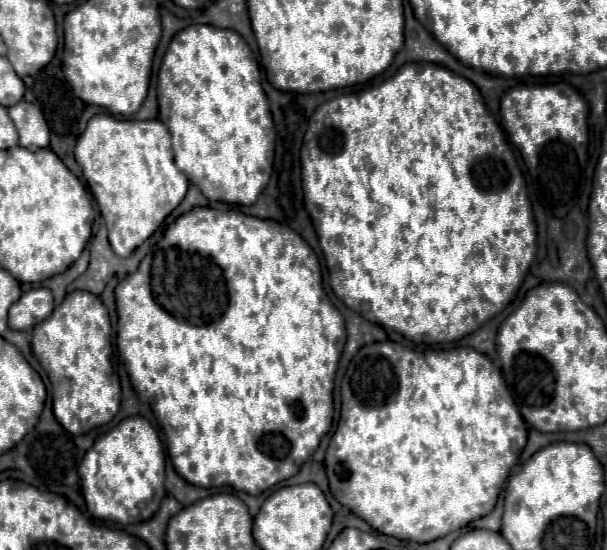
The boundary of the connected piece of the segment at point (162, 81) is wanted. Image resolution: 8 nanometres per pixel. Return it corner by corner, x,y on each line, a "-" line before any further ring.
209,24
187,26
177,32
163,56
157,76
159,120
169,128
177,168
209,200
251,206
269,182
273,170
273,118
267,96
261,88
259,64
247,42
233,30
219,30

